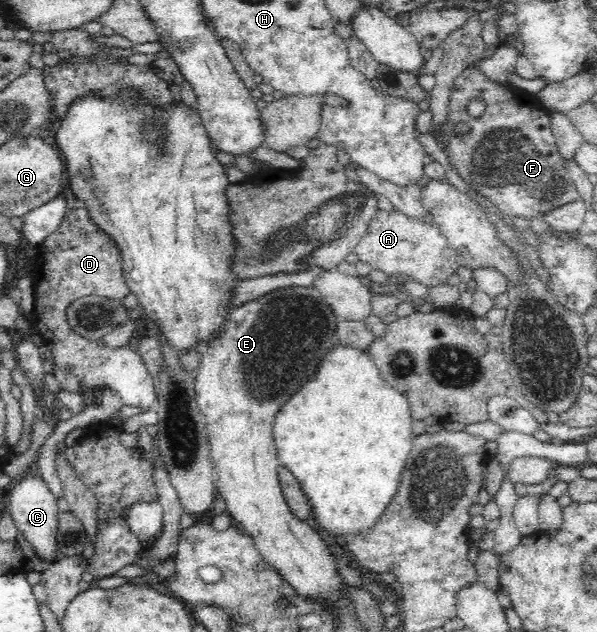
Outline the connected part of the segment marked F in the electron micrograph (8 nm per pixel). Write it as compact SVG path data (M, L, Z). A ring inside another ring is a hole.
M476 65L470 66L454 80L447 118L442 127L447 139L449 161L475 193L489 199L506 216L528 220L540 217L546 211L581 199L574 180L564 168L565 159L560 155L550 120L548 108L541 105L536 95L512 84L504 87L502 83L490 81ZM469 97L481 97L484 100L485 110L479 117L472 117L466 111ZM460 121L464 121L471 130L465 136L458 137L454 125Z

